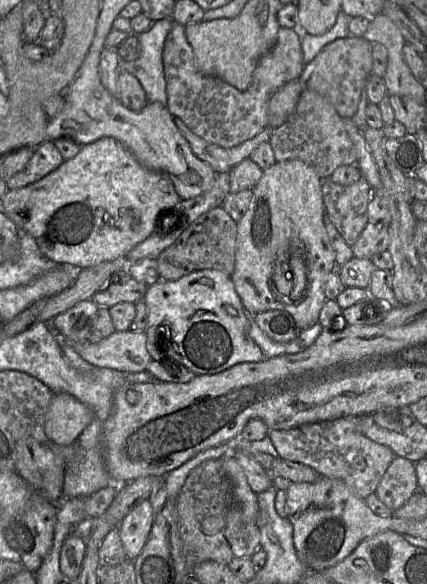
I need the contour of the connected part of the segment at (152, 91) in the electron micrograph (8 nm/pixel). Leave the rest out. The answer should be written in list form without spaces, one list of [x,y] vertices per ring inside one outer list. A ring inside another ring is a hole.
[[[171,18],[153,22],[148,30],[136,34],[141,48],[140,56],[134,61],[121,61],[121,69],[127,71],[138,79],[146,93],[148,102],[159,102],[165,106],[167,105],[167,94],[162,55],[165,40],[173,25],[174,21]]]

